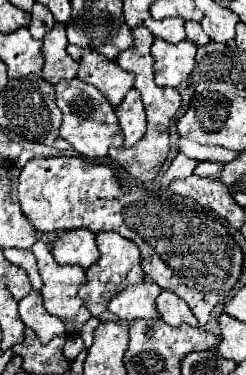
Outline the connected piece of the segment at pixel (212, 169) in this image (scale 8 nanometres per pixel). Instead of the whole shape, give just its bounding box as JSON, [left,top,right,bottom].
[194,160,224,178]

